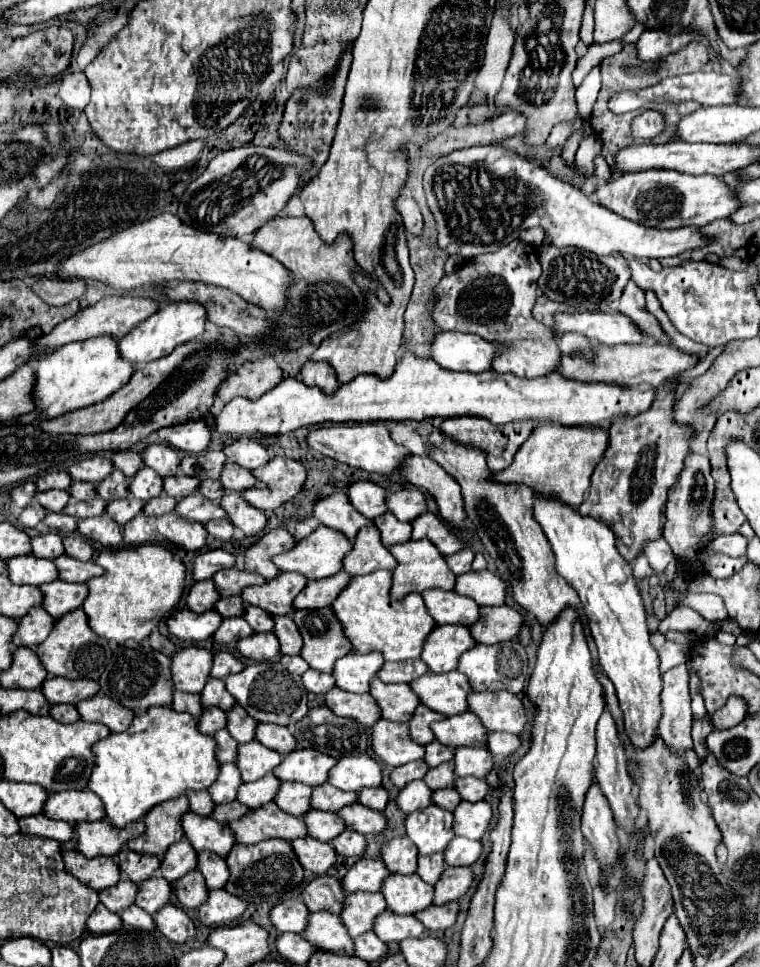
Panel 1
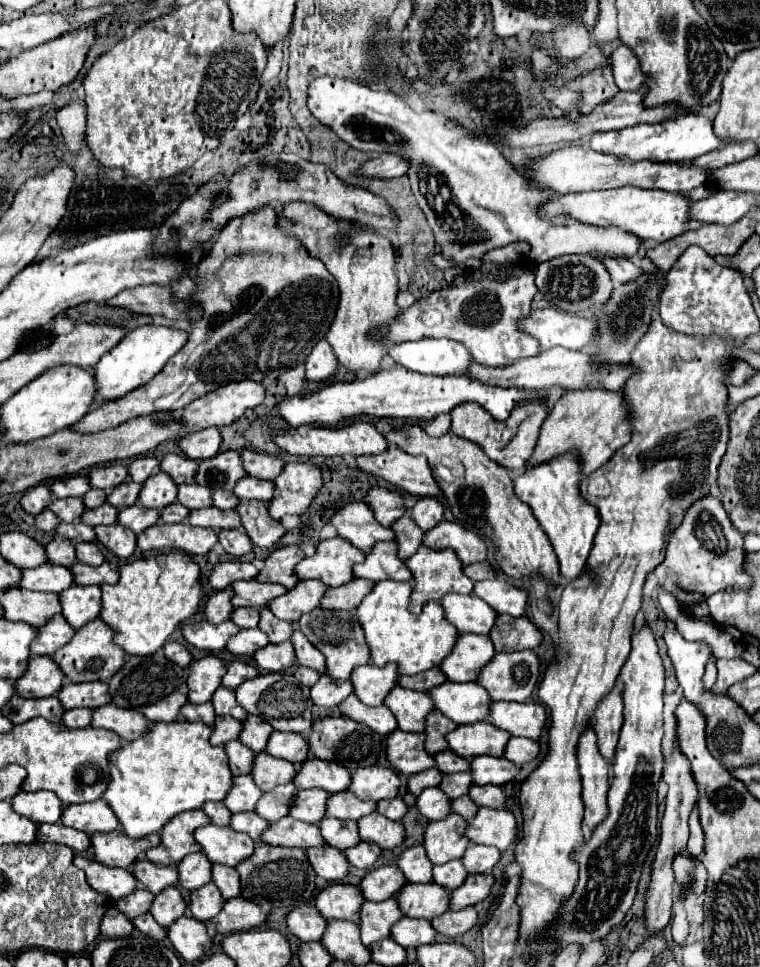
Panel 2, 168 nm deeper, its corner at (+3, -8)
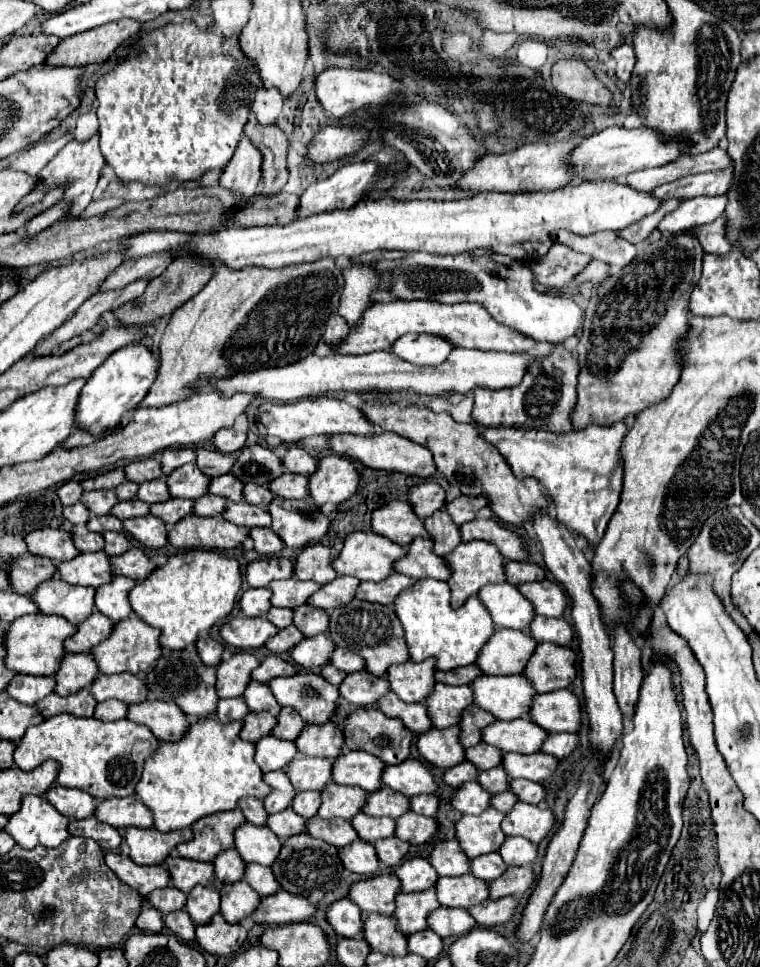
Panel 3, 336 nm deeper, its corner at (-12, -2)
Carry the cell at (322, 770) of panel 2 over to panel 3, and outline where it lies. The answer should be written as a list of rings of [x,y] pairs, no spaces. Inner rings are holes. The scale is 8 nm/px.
[[[348,752],[334,760],[332,780],[336,784],[360,786],[366,792],[374,792],[380,788],[382,770],[384,762],[380,758],[364,752]]]

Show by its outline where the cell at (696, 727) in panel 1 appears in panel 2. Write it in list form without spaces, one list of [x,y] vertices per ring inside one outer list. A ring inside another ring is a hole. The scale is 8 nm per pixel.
[[[713,656],[706,664],[705,673],[703,676],[703,683],[705,688],[710,689],[717,680],[717,668],[715,664],[716,658]]]

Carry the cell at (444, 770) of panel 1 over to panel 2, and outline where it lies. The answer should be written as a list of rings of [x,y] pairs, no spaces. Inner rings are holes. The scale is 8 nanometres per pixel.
[[[457,772],[457,774],[445,774],[443,780],[441,780],[441,790],[451,796],[451,800],[463,796],[463,794],[469,794],[469,788],[473,786],[473,778],[469,772]]]

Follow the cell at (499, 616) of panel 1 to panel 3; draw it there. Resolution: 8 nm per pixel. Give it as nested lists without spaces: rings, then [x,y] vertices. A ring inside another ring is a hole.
[[[534,616],[526,634],[530,634],[538,644],[552,642],[558,646],[568,646],[572,640],[572,628],[564,618],[540,618]]]

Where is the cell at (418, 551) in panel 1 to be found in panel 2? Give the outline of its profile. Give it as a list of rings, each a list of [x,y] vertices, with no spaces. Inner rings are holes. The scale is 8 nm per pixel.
[[[421,546],[417,554],[413,554],[407,560],[409,570],[413,572],[413,600],[411,600],[411,612],[421,614],[423,604],[435,600],[439,602],[445,594],[457,592],[457,594],[471,594],[473,592],[473,580],[469,580],[463,572],[463,562],[457,558],[457,554],[451,548],[445,550],[431,550],[427,546]]]

